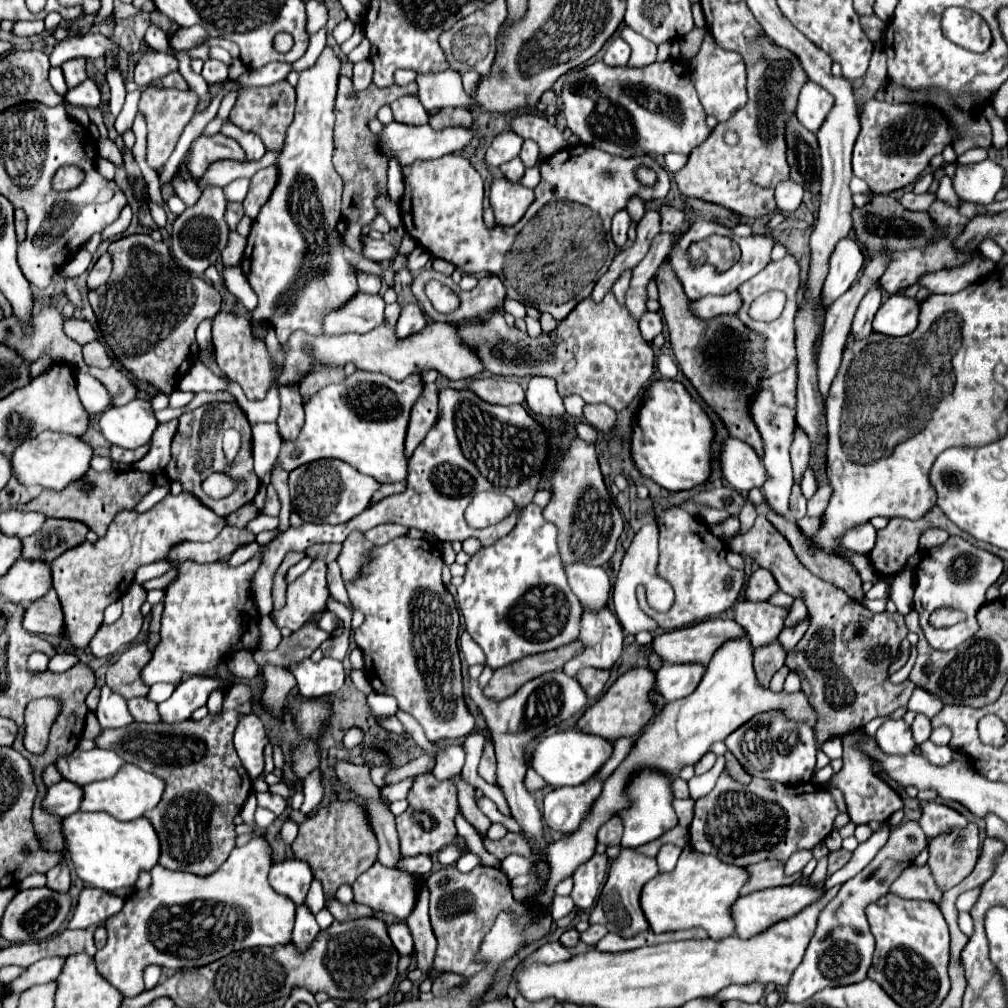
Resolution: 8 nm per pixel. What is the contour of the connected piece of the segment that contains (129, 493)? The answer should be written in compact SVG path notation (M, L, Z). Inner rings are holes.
M89 470L87 476L79 478L75 484L69 484L63 488L63 492L55 490L43 490L37 498L27 502L23 506L25 512L41 512L47 518L69 518L69 520L79 520L87 524L91 530L95 530L99 536L107 530L107 524L115 518L117 512L121 510L133 510L135 504L155 486L153 476L141 470L105 470L105 472L95 472ZM91 482L93 490L87 494L81 490L83 484Z

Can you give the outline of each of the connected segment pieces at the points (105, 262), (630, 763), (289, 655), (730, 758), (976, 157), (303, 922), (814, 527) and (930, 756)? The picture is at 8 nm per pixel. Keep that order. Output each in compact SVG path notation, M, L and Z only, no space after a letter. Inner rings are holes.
M105 252L97 262L95 266L89 270L89 276L87 276L87 286L89 290L95 290L97 286L105 284L111 276L111 256L109 252Z
M747 638L725 642L717 650L717 654L713 656L713 660L711 660L709 668L705 670L705 676L699 682L699 686L695 688L695 692L683 700L675 700L675 702L665 704L665 708L655 716L653 724L641 732L641 736L637 738L629 756L605 780L603 792L597 798L597 802L593 804L589 816L579 826L579 832L563 836L557 842L551 842L547 846L545 854L547 854L547 862L551 866L551 876L549 876L549 882L545 886L543 896L539 898L543 904L547 904L547 906L551 904L553 890L555 890L555 884L559 880L571 876L579 864L587 862L593 856L599 826L605 820L609 820L615 812L623 810L629 804L629 800L625 798L625 784L627 784L629 776L635 772L635 768L639 768L639 766L659 768L661 772L677 776L681 766L695 764L705 752L709 752L709 746L713 742L725 740L735 728L739 728L745 722L749 722L751 718L755 718L763 712L771 712L771 710L783 712L783 716L787 716L787 720L811 724L811 728L815 730L817 712L809 704L809 700L803 692L793 692L793 694L789 694L785 690L773 692L769 688L763 688L757 682L757 676L753 672L753 652L751 650L753 648L751 648Z
M305 624L303 628L293 632L289 638L283 638L283 642L277 650L263 652L263 650L257 649L253 652L253 658L257 666L271 662L275 666L285 666L287 668L293 660L309 658L313 654L313 650L317 650L319 644L327 638L329 638L327 632L315 628L313 624Z
M729 750L725 752L725 766L727 766L729 774L731 774L735 780L739 780L739 782L743 782L743 784L749 784L749 782L751 782L751 776L743 770L743 766L735 760L735 756L733 756Z
M971 148L963 156L959 156L957 162L959 164L975 164L975 162L983 162L985 158L987 158L987 152L983 148Z
M307 906L297 908L297 920L295 920L295 930L293 930L293 944L299 952L305 952L311 942L315 940L319 932L319 926L315 922L315 916L307 910Z
M805 516L805 518L801 518L797 524L799 524L799 528L803 530L803 534L807 534L807 532L809 532L809 536L811 536L811 534L815 534L815 532L819 530L819 524L821 524L821 516L817 516L817 518Z
M925 740L923 744L919 744L919 750L931 764L937 764L937 766L949 764L953 758L953 752L949 746L937 746L937 744L931 744L931 740Z

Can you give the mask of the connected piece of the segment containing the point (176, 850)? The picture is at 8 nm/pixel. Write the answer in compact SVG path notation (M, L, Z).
M233 684L225 690L219 714L207 714L203 720L185 720L179 724L131 722L123 728L107 728L95 738L97 748L113 750L125 762L137 764L165 782L163 800L145 816L161 842L161 866L207 876L233 850L237 836L233 818L241 812L251 790L247 770L233 748L233 732L239 714L251 712L251 700L253 692L247 684Z

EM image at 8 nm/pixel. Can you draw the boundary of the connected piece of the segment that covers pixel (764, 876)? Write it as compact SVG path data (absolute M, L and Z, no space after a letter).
M765 860L765 862L759 862L759 864L747 866L745 870L749 874L749 880L741 888L741 894L749 894L749 892L755 892L755 890L773 888L773 886L789 886L789 884L799 882L801 874L785 876L783 868L785 868L785 864L779 862L779 860Z

